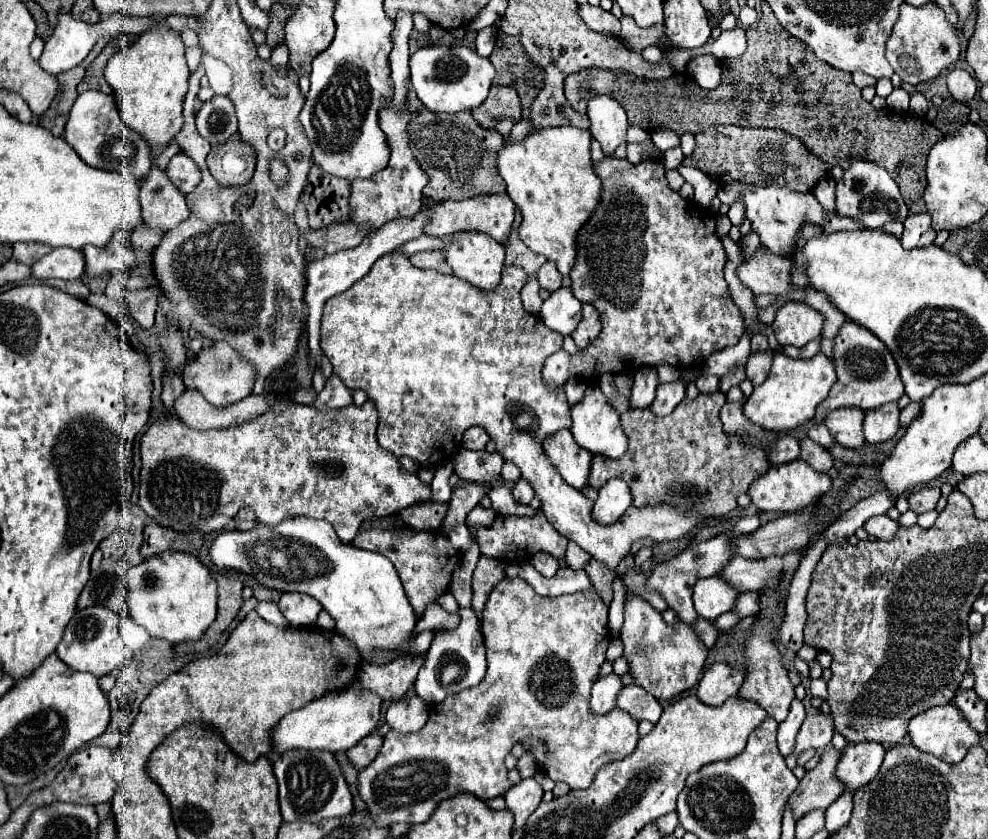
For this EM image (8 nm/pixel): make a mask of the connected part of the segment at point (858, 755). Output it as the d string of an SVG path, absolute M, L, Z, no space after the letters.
M849 743L841 755L839 765L837 765L837 775L845 783L845 789L855 791L855 789L867 785L879 773L879 767L883 763L883 755L885 755L885 749L879 743Z

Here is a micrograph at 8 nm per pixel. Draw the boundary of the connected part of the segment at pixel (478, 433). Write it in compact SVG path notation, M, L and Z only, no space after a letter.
M471 427L463 435L463 447L469 451L483 451L487 441L489 441L489 437L483 427Z

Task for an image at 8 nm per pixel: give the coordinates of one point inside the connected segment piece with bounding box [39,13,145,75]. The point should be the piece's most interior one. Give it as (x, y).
(73, 38)

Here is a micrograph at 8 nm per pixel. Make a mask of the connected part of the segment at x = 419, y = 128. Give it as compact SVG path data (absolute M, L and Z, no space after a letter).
M409 91L409 111L411 111L411 149L415 159L421 163L423 171L429 175L429 185L423 195L433 203L447 199L469 199L481 193L503 193L505 183L497 171L497 151L503 145L499 131L479 127L471 111L461 111L455 115L433 113L419 103L415 91Z

